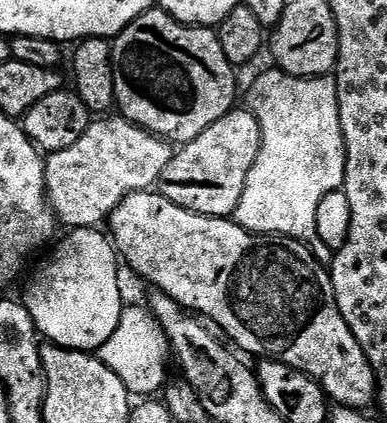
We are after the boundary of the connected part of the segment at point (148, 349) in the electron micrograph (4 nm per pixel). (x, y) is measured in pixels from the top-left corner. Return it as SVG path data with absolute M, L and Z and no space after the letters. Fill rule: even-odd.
M127 306L120 317L120 325L116 325L116 333L104 341L104 345L96 352L99 359L124 385L134 397L154 397L163 390L168 382L166 366L171 366L170 342L166 340L164 329L150 314L145 306Z

